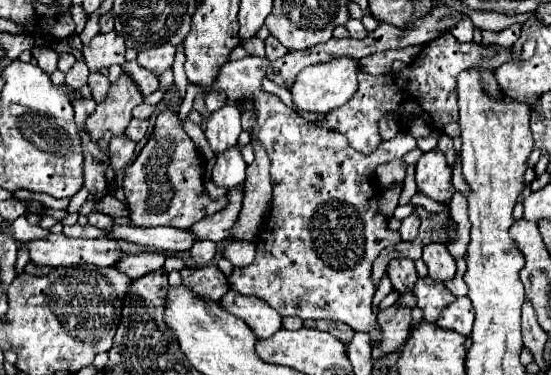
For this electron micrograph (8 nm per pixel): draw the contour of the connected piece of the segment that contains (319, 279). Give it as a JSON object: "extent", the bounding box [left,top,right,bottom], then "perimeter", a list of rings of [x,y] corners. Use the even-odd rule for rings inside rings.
{"extent":[177,36,417,346],"perimeter":[[[269,36],[265,40],[264,59],[227,62],[211,88],[187,86],[187,96],[177,112],[183,124],[189,118],[193,98],[207,90],[225,90],[229,94],[227,104],[231,106],[239,106],[243,98],[253,98],[257,110],[253,134],[271,158],[271,220],[267,220],[257,238],[255,260],[249,266],[233,268],[227,280],[231,290],[265,300],[281,316],[339,320],[355,332],[367,332],[371,346],[379,346],[381,328],[371,308],[377,290],[371,280],[371,268],[381,250],[401,242],[401,236],[389,230],[385,216],[379,214],[375,168],[383,162],[403,158],[409,150],[417,148],[415,138],[399,132],[393,140],[381,142],[377,152],[365,156],[351,148],[343,134],[307,122],[277,96],[261,90],[261,78],[270,62],[285,54],[287,48]]]}

